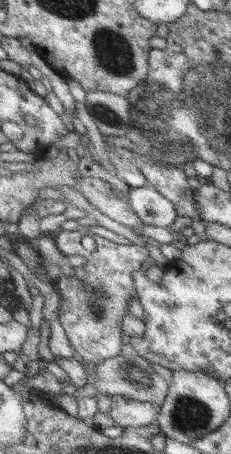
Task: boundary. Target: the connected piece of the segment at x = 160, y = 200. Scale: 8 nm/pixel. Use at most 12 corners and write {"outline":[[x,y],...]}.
{"outline":[[144,185],[131,188],[132,211],[143,225],[168,229],[174,203]]}

